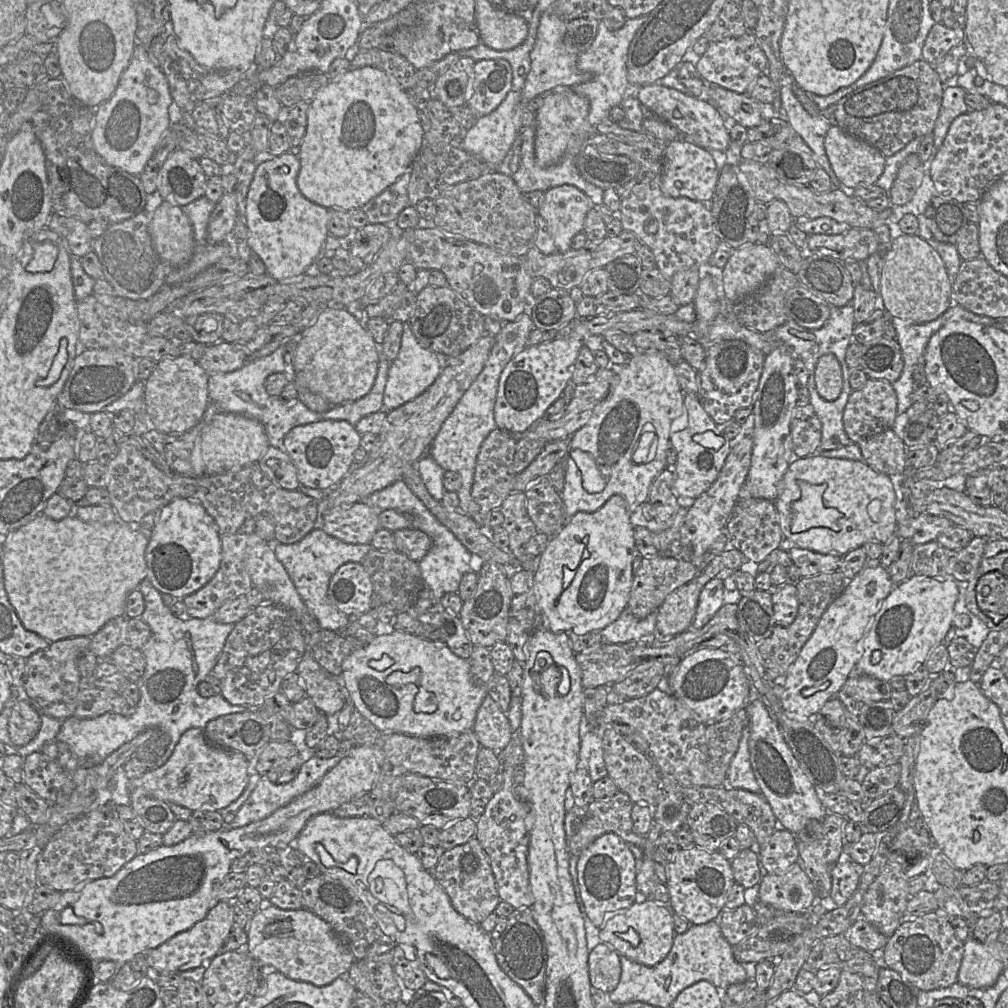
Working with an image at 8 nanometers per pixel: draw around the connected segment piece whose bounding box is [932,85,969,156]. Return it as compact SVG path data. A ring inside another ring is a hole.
M959 85L944 88L940 112L932 132L933 156L941 147L953 120L969 110L965 102L965 92Z

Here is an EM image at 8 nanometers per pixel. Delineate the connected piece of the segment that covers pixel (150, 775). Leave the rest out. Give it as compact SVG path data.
M190 728L182 734L169 759L162 766L149 769L142 777L132 781L131 788L143 787L153 796L191 811L219 811L241 796L249 775L249 765L241 752L212 744L203 729Z

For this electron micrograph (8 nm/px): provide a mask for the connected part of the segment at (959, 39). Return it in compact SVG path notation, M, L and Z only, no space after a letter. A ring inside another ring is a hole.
M934 23L922 49L922 59L933 68L953 47L964 43L965 31L960 27L947 28L942 23Z

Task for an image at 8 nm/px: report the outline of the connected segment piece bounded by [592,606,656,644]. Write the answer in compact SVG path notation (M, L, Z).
M627 606L616 621L600 631L592 632L599 632L603 643L618 644L655 636L655 628L656 613L639 619L630 613Z

